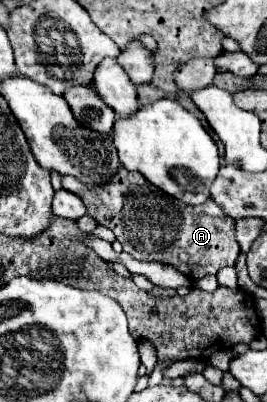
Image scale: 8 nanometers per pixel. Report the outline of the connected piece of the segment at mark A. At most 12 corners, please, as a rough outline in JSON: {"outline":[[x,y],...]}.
{"outline":[[125,167],[63,187],[137,261],[195,281],[235,265],[235,221]]}

